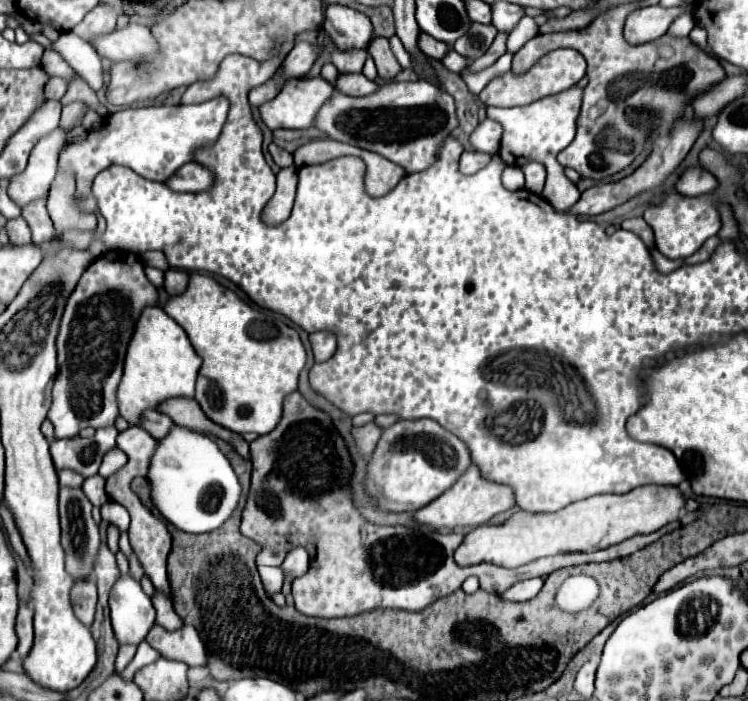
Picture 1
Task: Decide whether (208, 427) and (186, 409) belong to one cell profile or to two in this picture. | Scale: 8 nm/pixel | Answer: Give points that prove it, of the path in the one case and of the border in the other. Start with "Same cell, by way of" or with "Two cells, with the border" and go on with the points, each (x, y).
Same cell, by way of (196, 419)

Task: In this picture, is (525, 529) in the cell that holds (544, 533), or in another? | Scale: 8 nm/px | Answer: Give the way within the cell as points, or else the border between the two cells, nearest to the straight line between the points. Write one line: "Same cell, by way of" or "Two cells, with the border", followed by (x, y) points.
Same cell, by way of (534, 535)

